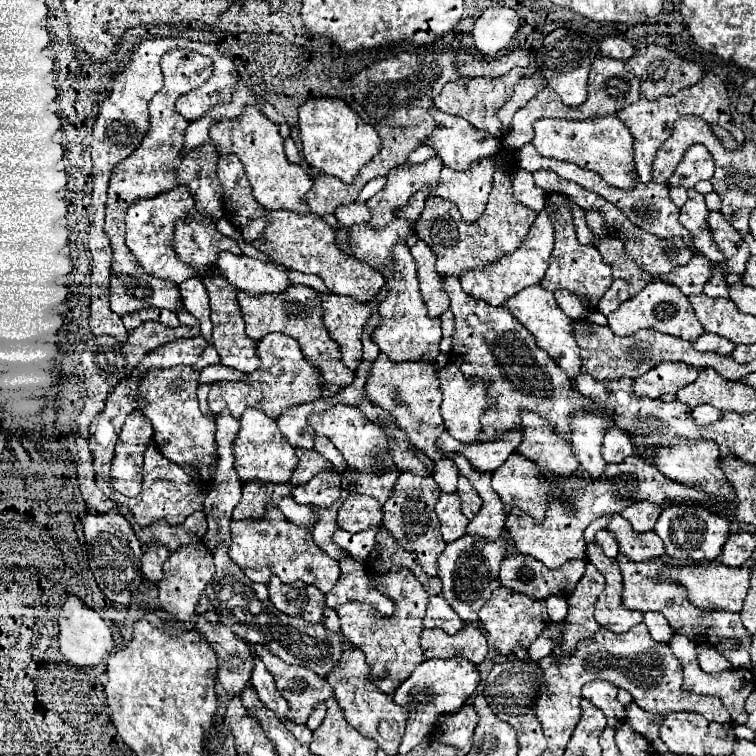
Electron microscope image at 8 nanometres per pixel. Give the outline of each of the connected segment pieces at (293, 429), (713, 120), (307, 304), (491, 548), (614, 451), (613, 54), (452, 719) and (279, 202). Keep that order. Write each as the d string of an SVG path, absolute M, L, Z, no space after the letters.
M302 404L286 408L276 420L282 436L292 448L310 450L314 446L314 430L308 426L308 416L310 416L310 404Z
M706 74L698 84L688 86L674 96L662 96L662 98L656 98L656 100L642 98L636 104L630 104L628 108L622 108L620 112L616 112L616 116L630 128L630 134L634 138L634 162L636 162L636 172L638 172L642 182L650 180L652 160L654 160L654 154L656 154L660 142L670 136L674 120L678 120L684 114L696 114L698 118L706 120L708 124L718 124L718 126L726 128L738 144L744 142L742 130L734 124L734 120L730 116L730 100L728 100L726 86L714 74Z
M292 284L288 286L288 290L276 294L276 296L248 296L246 292L236 292L244 322L246 322L246 334L252 340L260 340L262 336L270 334L270 332L282 332L288 334L292 338L298 340L304 358L308 360L308 364L314 364L314 368L320 372L322 380L322 396L334 396L334 392L340 392L340 388L352 384L354 374L352 370L348 370L342 360L340 360L340 352L336 342L328 336L324 324L322 324L322 306L320 306L320 298L318 292L308 288L308 286L300 286L300 284Z
M462 536L450 544L438 558L438 578L442 580L444 588L442 594L454 612L462 618L464 624L478 622L478 610L490 598L492 590L500 586L498 582L498 568L506 552L506 540L484 540L476 536Z
M612 428L606 432L604 444L602 444L602 458L606 460L606 464L624 462L632 454L634 454L632 442L630 442L628 434L624 434L620 428Z
M606 36L600 42L600 54L608 56L608 58L620 58L620 60L628 60L634 54L632 44L628 44L626 40L618 38L618 36Z
M464 704L460 712L448 714L444 718L444 724L436 726L434 736L438 738L438 742L456 746L460 748L460 752L468 754L468 750L472 748L472 732L476 728L476 722L478 722L478 716L474 708L470 704Z
M244 108L246 120L221 120L210 129L220 154L236 154L242 160L246 176L252 184L256 200L266 210L292 210L300 214L310 214L312 210L304 204L304 194L312 188L312 178L300 168L286 160L282 148L282 136L278 134L278 124L268 120L256 108Z

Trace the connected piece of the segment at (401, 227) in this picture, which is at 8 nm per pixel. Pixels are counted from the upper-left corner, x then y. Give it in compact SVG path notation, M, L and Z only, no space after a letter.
M396 218L380 230L374 230L368 224L354 224L348 228L348 246L356 260L380 272L380 268L392 264L392 248L406 242L408 234L414 234L414 222L402 218Z

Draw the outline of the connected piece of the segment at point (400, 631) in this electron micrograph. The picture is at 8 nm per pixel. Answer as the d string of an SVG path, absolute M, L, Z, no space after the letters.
M396 568L388 572L386 576L376 574L368 570L372 586L380 588L388 598L394 600L396 608L390 618L380 618L368 604L360 602L348 602L342 604L336 612L340 616L340 628L342 634L364 652L366 664L370 666L370 680L376 684L376 688L384 694L392 694L400 682L404 682L414 668L424 662L422 658L422 648L420 648L420 632L424 630L422 618L426 614L426 604L428 604L428 594L420 586L420 582L412 576L410 570L406 568Z

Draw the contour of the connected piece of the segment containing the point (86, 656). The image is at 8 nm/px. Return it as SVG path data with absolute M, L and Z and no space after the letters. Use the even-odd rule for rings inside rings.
M70 596L64 606L62 612L58 616L58 644L60 644L60 652L64 654L64 660L68 660L68 664L74 664L80 670L90 670L94 674L104 676L104 666L100 666L106 656L112 652L114 648L114 640L112 640L112 632L106 626L106 622L98 616L98 612L94 612L92 608L88 608L78 596ZM102 668L102 670L100 670Z

